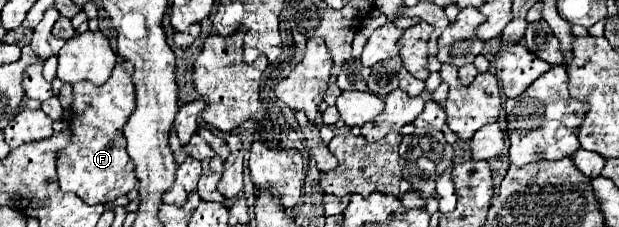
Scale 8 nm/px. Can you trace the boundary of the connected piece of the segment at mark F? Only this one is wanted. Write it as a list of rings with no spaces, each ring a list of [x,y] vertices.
[[[118,62],[112,70],[112,76],[106,84],[96,86],[92,82],[78,82],[74,88],[74,104],[72,104],[72,144],[66,146],[58,154],[58,180],[60,188],[64,192],[78,194],[86,204],[98,204],[98,202],[114,202],[118,196],[128,194],[136,186],[134,166],[126,154],[126,138],[122,134],[122,126],[130,118],[130,114],[136,108],[136,88],[132,82],[132,64],[130,62]]]

